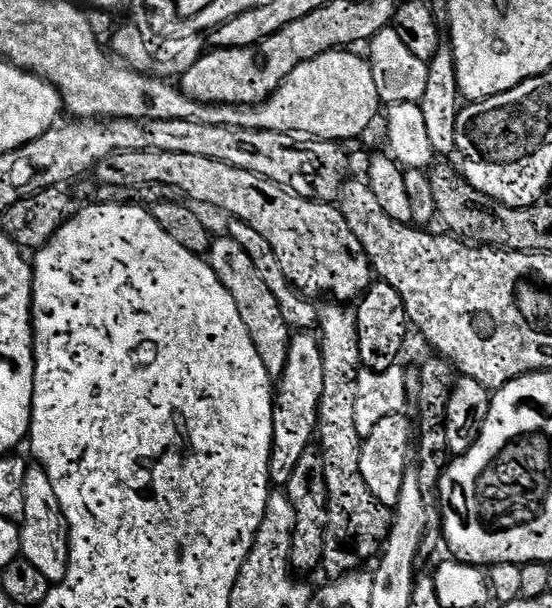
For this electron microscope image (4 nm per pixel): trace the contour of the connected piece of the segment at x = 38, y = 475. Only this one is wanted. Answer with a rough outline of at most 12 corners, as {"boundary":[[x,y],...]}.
{"boundary":[[26,471],[21,557],[51,584],[70,567],[52,480]]}

